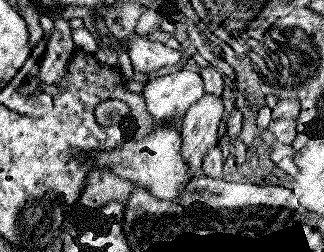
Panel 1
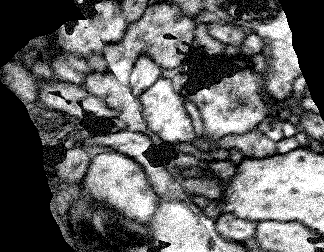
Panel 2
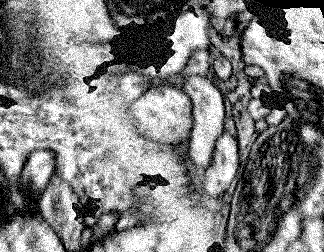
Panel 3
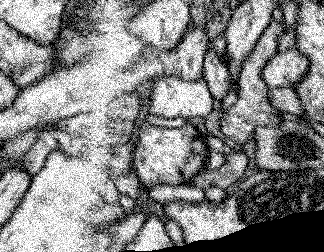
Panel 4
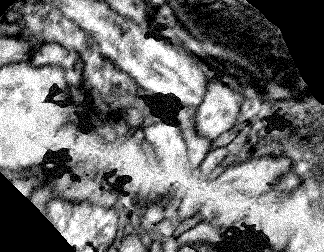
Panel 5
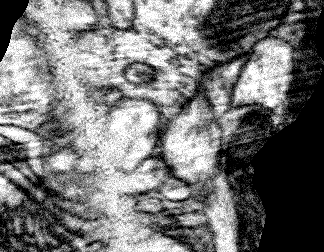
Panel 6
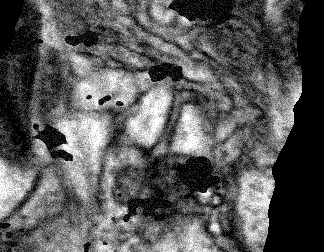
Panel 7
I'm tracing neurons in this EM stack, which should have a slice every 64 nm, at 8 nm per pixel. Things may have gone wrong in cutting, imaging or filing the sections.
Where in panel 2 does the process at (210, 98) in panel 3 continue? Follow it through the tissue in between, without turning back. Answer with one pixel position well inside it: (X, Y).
(113, 172)

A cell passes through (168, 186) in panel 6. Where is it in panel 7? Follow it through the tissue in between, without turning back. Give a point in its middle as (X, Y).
(81, 64)

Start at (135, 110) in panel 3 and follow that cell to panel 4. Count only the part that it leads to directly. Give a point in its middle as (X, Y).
(171, 99)

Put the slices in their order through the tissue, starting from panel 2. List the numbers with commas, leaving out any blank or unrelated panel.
2, 4, 5, 7, 1, 6, 3

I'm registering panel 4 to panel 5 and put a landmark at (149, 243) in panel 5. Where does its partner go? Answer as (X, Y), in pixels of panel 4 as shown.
(199, 194)

